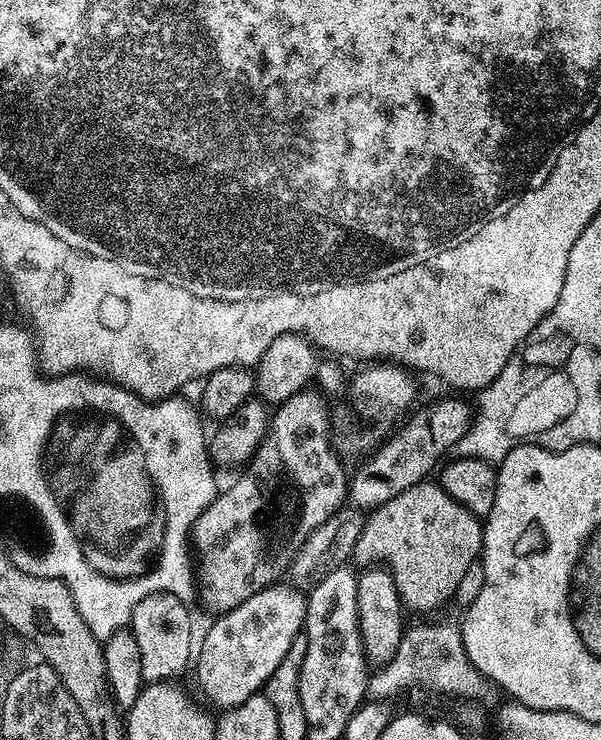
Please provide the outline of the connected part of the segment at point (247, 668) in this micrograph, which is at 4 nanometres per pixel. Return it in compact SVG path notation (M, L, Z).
M277 582L271 588L263 588L258 594L246 598L242 606L213 619L216 621L209 626L204 641L201 644L199 641L195 664L201 686L220 710L246 702L246 698L257 695L263 689L278 662L286 658L290 642L301 635L307 612L307 595L287 588L284 582Z

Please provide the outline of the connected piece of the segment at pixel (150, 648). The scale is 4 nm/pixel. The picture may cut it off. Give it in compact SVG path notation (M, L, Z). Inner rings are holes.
M152 592L142 598L134 607L130 625L134 638L138 638L138 650L142 650L142 674L148 682L168 682L189 664L194 656L194 640L192 644L192 616L188 613L189 605L180 601L172 593Z

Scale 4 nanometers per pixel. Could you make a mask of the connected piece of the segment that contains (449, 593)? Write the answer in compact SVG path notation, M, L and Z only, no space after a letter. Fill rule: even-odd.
M426 479L421 482L421 484L410 486L410 490L402 490L402 494L390 498L390 502L380 505L369 516L372 517L367 517L364 523L364 530L358 538L358 546L354 546L354 550L352 551L352 560L355 561L355 563L360 563L361 565L359 567L364 570L373 566L383 566L387 568L388 573L394 578L394 586L400 595L400 603L409 613L432 612L435 608L442 607L447 600L451 601L458 590L458 582L462 582L462 577L466 575L466 570L470 570L470 566L481 559L484 546L484 530L481 521L473 512L466 510L466 506L454 502L454 498L450 498L450 494L446 494L446 490L442 490L439 483L433 482L431 479Z

